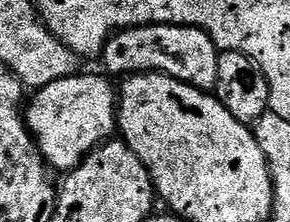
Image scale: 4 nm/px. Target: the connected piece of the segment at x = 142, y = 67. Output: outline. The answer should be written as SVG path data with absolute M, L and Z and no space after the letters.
M170 22L119 30L103 45L101 61L108 75L164 74L196 86L199 90L211 92L217 84L217 60L220 53L211 37L200 26L174 26Z

